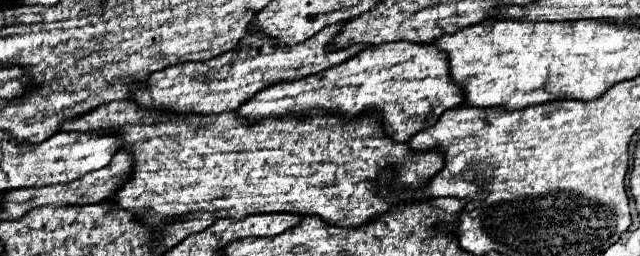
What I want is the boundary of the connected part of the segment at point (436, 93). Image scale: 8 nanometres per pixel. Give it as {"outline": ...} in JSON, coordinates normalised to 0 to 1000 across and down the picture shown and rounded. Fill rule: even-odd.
{"outline":[[[611,164],[595,180],[580,180],[573,195],[558,203],[548,234],[527,250],[520,266],[505,273],[502,289],[489,289],[461,320],[436,320],[430,336],[417,336],[417,352],[408,352],[392,383],[392,398],[383,398],[370,438],[380,445],[389,469],[408,469],[408,461],[436,461],[445,445],[483,445],[486,430],[523,430],[533,453],[555,461],[567,438],[592,438],[598,453],[598,500],[602,516],[617,539],[617,555],[636,555],[652,516],[677,492],[686,453],[695,430],[714,422],[723,398],[723,336],[711,328],[702,297],[702,234],[692,195],[670,180],[670,172],[648,172],[648,164]]]}

